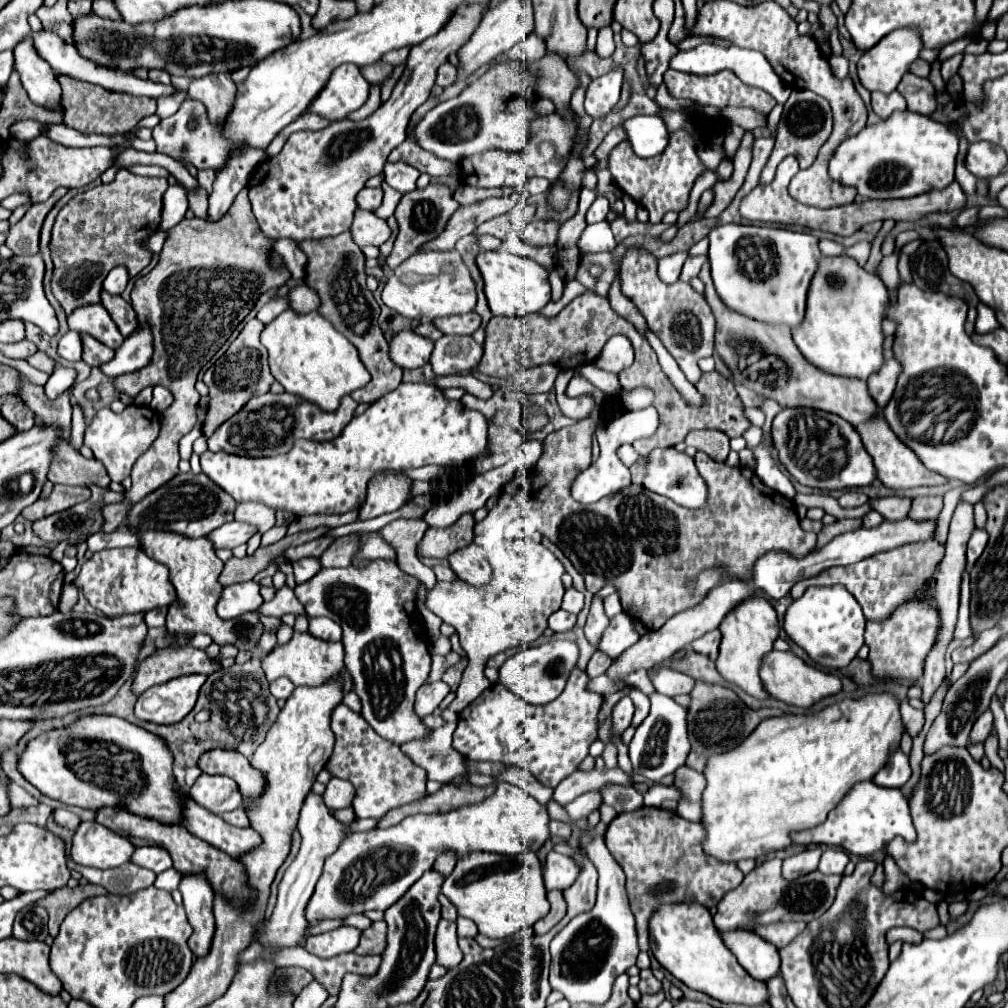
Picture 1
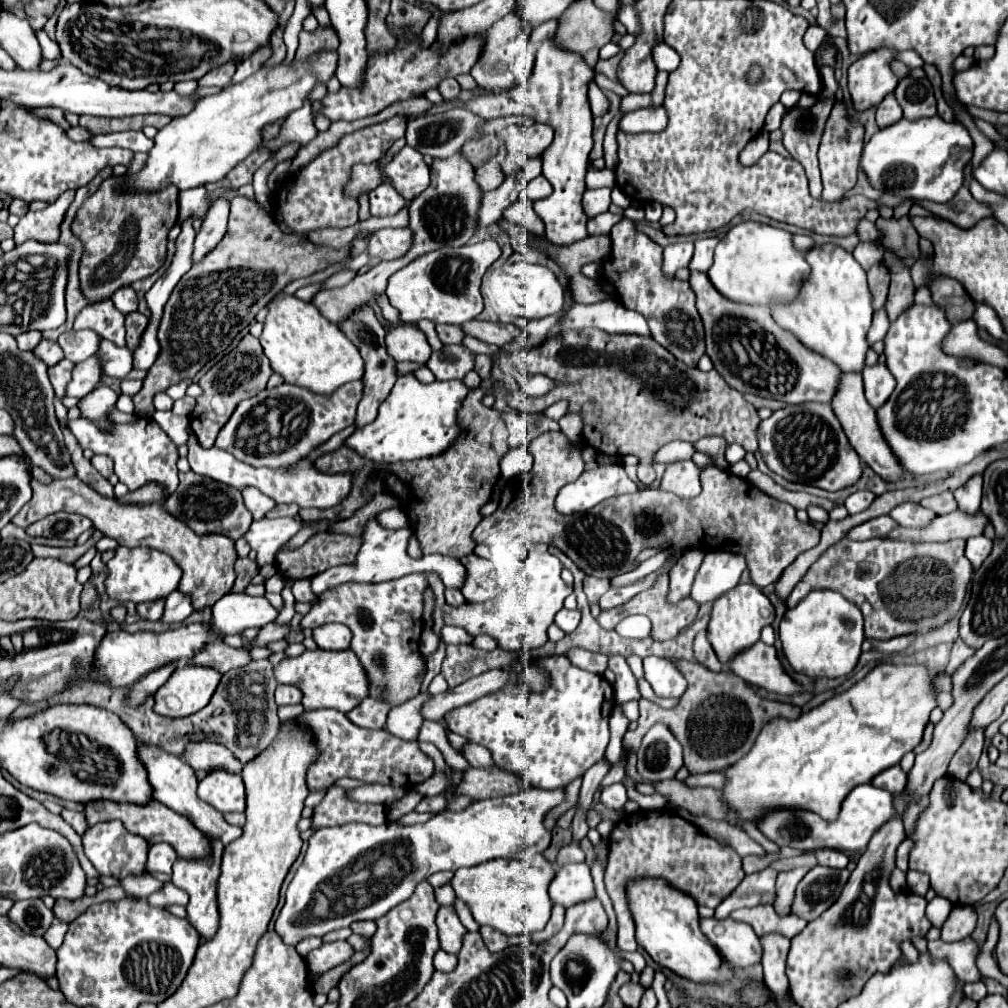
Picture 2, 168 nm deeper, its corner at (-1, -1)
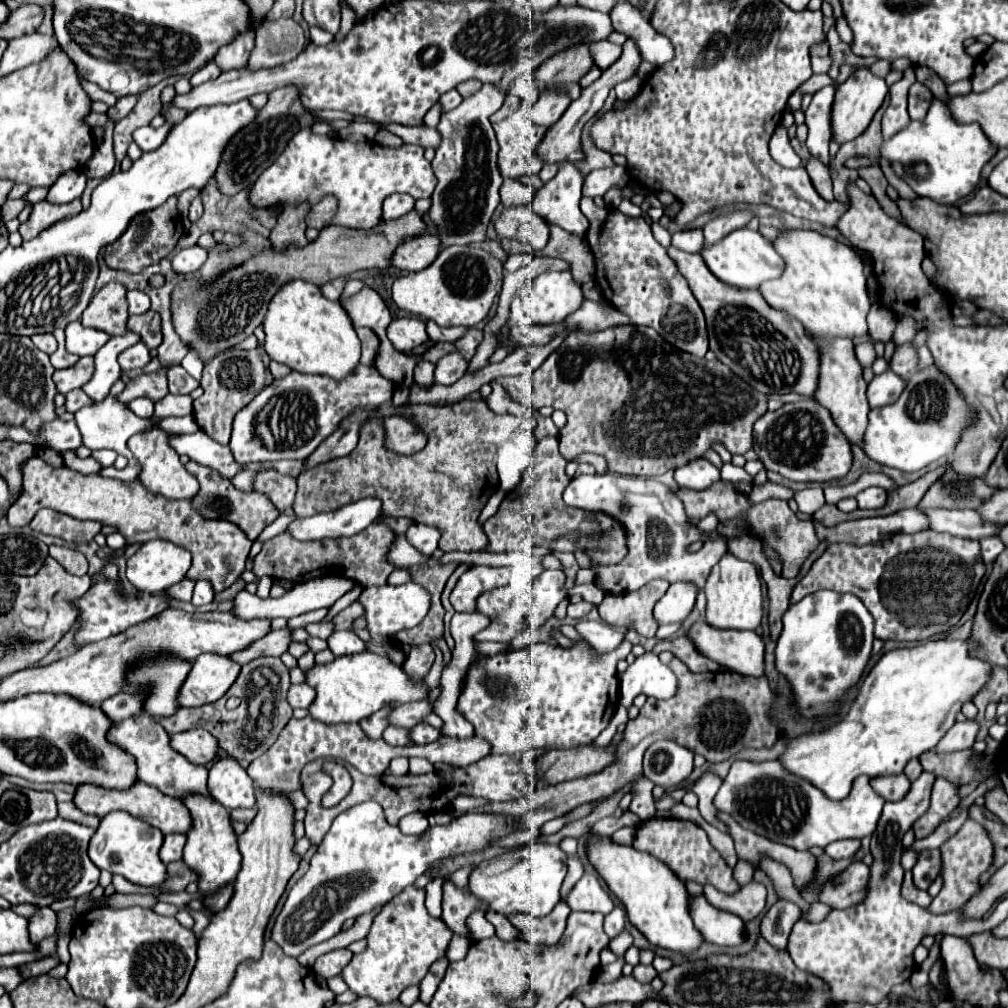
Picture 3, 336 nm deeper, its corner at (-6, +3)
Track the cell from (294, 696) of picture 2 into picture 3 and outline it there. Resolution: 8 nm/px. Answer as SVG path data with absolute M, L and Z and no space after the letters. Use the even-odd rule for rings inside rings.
M292 685L290 691L288 691L288 701L290 705L296 709L296 707L302 707L302 709L308 709L316 699L316 691L310 687L310 685Z

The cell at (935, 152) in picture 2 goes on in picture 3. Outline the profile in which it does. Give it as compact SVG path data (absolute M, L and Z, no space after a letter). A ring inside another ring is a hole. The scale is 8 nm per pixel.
M932 99L924 121L910 121L906 129L882 143L882 157L890 159L898 177L902 177L916 195L930 197L936 203L954 205L958 199L974 193L982 179L982 167L996 155L996 147L982 133L978 123L960 125L950 119L940 99Z

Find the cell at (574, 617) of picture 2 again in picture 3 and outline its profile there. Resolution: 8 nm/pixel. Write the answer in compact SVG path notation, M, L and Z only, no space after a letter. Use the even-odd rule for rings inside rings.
M578 601L578 603L570 603L568 605L568 617L574 617L574 619L584 619L588 613L590 613L590 609L592 609L594 605L592 603L588 603L588 601Z

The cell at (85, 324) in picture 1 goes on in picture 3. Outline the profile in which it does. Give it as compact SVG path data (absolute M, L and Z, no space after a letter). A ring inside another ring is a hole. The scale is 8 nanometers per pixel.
M110 281L104 285L90 301L86 311L82 313L82 325L106 331L108 335L126 333L128 321L128 303L126 303L126 287L118 281Z

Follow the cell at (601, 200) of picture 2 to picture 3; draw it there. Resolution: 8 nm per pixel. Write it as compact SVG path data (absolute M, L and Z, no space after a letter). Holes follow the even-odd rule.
M616 165L612 169L596 169L596 171L590 171L584 177L582 195L586 195L586 197L598 197L598 195L604 195L614 185L624 187L628 181L630 181L630 175L628 175L626 167Z

